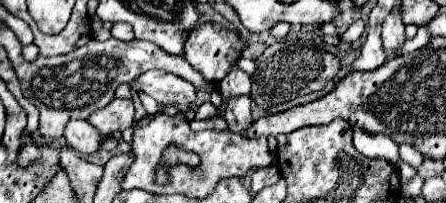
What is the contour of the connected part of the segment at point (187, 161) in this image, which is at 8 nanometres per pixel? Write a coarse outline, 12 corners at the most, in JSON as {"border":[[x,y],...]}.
{"border":[[169,146],[157,168],[183,163],[199,167],[197,154]]}

